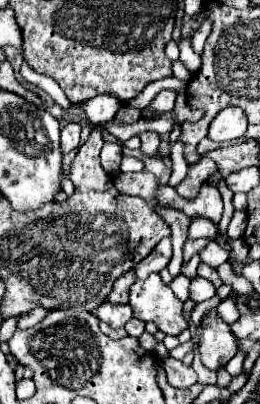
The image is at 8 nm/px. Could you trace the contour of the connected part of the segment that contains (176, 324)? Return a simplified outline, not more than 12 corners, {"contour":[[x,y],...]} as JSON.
{"contour":[[158,274],[130,286],[136,318],[170,336],[188,328],[182,302]]}

